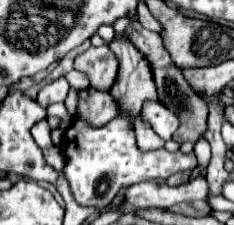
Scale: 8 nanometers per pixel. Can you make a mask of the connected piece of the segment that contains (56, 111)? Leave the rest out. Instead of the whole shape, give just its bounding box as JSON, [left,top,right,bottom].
[47,103,72,127]

